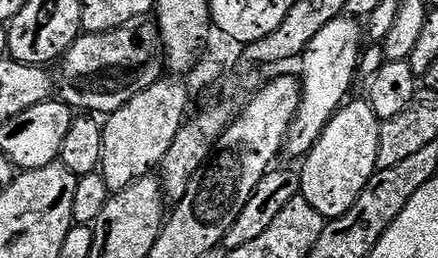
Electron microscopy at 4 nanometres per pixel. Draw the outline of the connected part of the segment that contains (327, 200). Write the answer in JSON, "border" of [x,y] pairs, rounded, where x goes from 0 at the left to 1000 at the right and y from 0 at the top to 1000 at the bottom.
{"border":[[[838,388],[799,391],[788,391],[742,469],[751,473],[742,481],[731,539],[715,558],[694,647],[680,659],[683,764],[696,767],[708,806],[717,806],[740,853],[783,845],[861,655],[868,461]]]}

